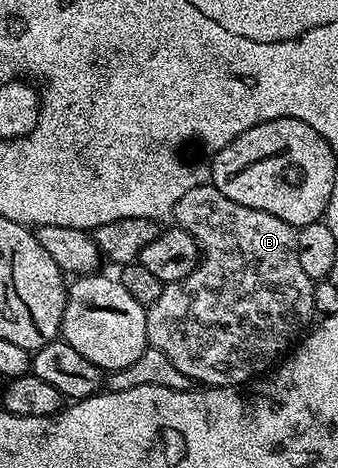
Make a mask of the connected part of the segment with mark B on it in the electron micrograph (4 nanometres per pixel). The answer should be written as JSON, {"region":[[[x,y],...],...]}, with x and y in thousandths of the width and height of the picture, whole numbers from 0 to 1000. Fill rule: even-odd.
{"region":[[[630,391],[583,395],[568,400],[568,408],[553,408],[536,421],[533,434],[521,434],[509,470],[515,470],[512,479],[524,487],[556,494],[556,502],[568,502],[568,511],[592,528],[592,547],[586,566],[568,579],[568,588],[556,588],[530,600],[482,607],[473,639],[462,639],[462,647],[450,647],[432,660],[432,724],[441,744],[485,750],[485,759],[497,759],[497,776],[509,776],[509,784],[521,784],[521,793],[544,793],[544,801],[565,818],[583,818],[598,827],[725,825],[737,816],[728,814],[737,806],[754,803],[751,808],[760,808],[775,801],[760,801],[760,797],[781,795],[787,786],[796,791],[896,718],[899,705],[920,692],[920,688],[914,690],[917,675],[929,677],[935,669],[926,652],[932,603],[920,600],[911,588],[899,588],[899,579],[888,571],[882,500],[873,483],[840,476],[840,468],[817,468],[817,459],[793,459],[793,451],[757,451],[746,442],[722,442],[710,434],[675,425],[675,417],[663,417]],[[609,472],[645,474],[609,489]]]}

